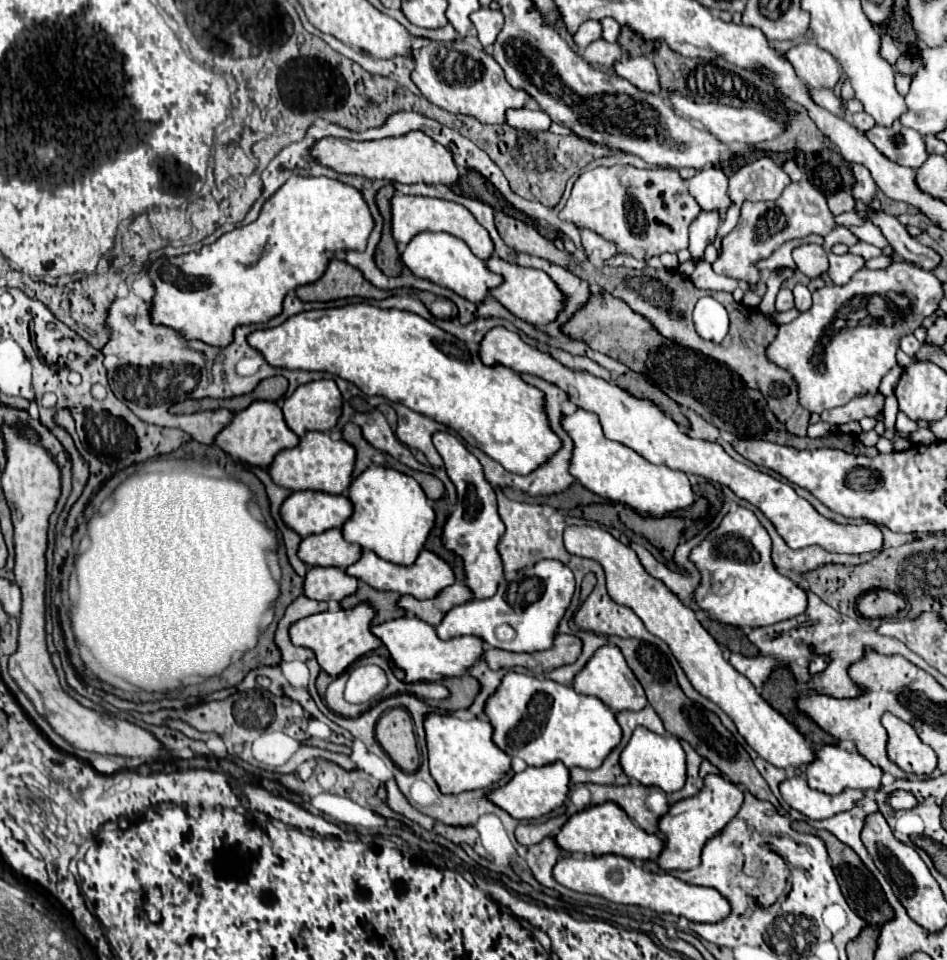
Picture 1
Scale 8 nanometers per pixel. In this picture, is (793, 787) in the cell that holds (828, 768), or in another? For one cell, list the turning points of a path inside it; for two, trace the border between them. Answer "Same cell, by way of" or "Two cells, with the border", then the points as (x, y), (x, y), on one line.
Two cells, with the border (804, 775), (812, 788), (820, 790), (820, 792), (826, 792), (826, 794), (841, 794), (849, 789), (858, 789), (864, 792)

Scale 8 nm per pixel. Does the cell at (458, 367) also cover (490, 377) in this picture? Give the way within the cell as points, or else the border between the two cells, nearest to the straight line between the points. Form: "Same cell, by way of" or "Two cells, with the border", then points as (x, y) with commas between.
Same cell, by way of (481, 381)

